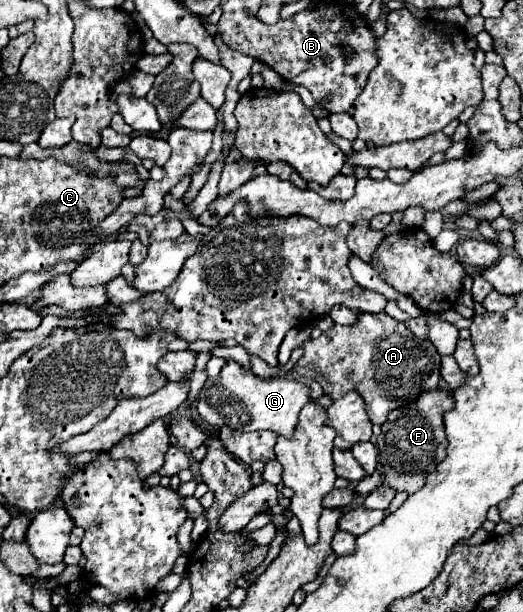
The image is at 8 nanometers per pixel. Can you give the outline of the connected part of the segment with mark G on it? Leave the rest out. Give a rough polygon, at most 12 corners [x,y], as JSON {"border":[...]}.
{"border":[[232,359],[198,397],[200,417],[290,439],[310,387],[258,379]]}

